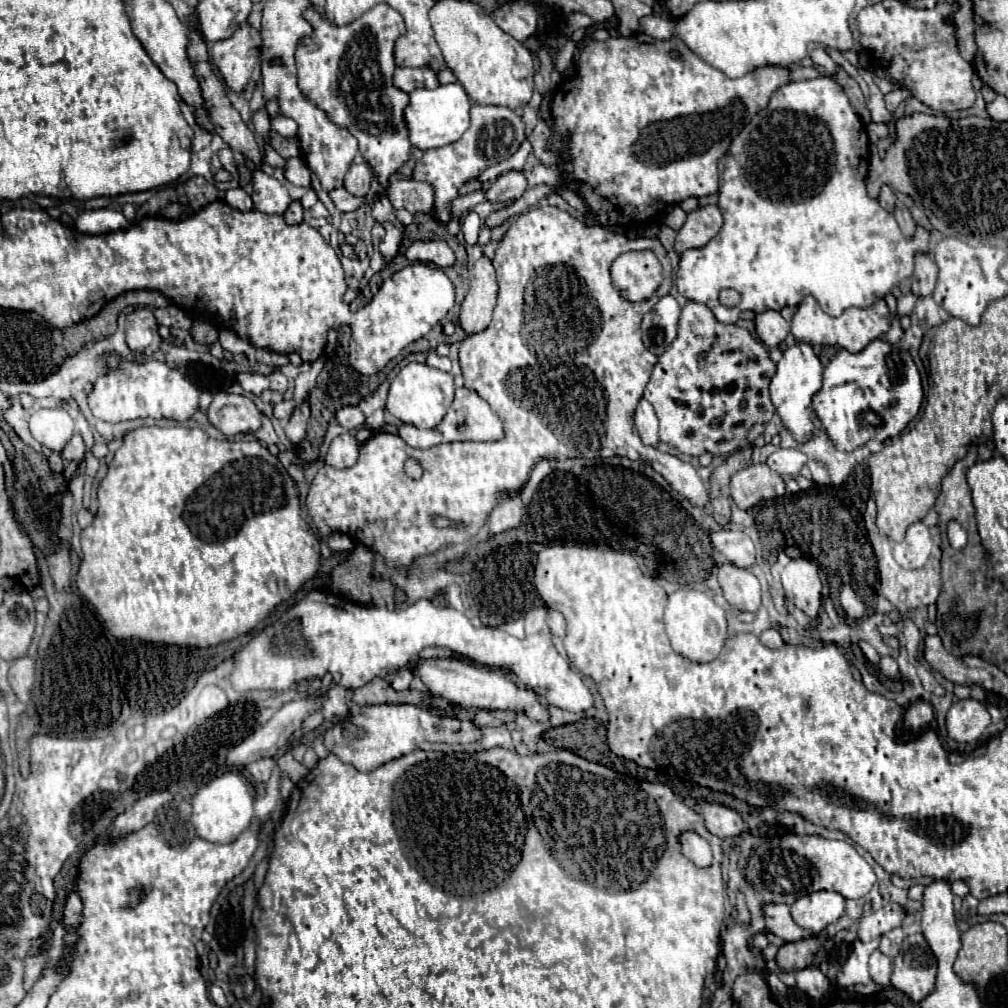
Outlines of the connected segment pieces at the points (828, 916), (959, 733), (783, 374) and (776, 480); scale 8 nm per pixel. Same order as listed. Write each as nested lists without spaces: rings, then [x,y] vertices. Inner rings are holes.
[[[817,891],[799,897],[791,905],[793,921],[809,929],[811,933],[821,933],[827,925],[835,923],[845,911],[845,899],[835,891]]]
[[[963,699],[953,703],[945,719],[947,735],[957,743],[977,741],[989,723],[991,723],[991,717],[985,705],[981,705],[975,699]]]
[[[795,343],[787,351],[783,351],[783,359],[777,363],[777,373],[771,379],[771,401],[775,405],[775,411],[797,443],[807,443],[809,439],[813,439],[813,431],[819,425],[811,401],[813,395],[821,389],[821,375],[823,365],[813,353],[813,347],[807,343]]]
[[[765,463],[749,465],[731,477],[731,497],[739,509],[749,509],[759,501],[785,493],[783,477],[773,473]]]

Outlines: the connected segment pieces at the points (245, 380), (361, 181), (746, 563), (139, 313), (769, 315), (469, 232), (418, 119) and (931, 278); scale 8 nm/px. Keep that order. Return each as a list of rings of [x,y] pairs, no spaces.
[[[241,373],[241,387],[245,391],[251,391],[253,395],[261,395],[263,391],[269,389],[269,381],[265,375],[257,373]]]
[[[353,163],[345,175],[345,189],[355,197],[365,197],[369,193],[369,183],[371,183],[371,173],[369,173],[367,165]]]
[[[709,531],[711,545],[715,551],[719,551],[729,563],[737,567],[751,567],[755,563],[755,547],[753,541],[743,533],[735,531]]]
[[[147,307],[135,309],[133,313],[127,315],[125,333],[127,333],[127,345],[133,353],[153,355],[161,345],[161,337],[157,333],[157,321],[153,317],[153,311]]]
[[[765,311],[755,317],[757,335],[767,347],[777,347],[789,335],[789,323],[777,311]]]
[[[469,211],[467,217],[465,217],[463,223],[461,223],[461,231],[463,231],[463,235],[465,235],[465,243],[467,243],[467,245],[475,245],[475,243],[477,243],[479,229],[481,229],[479,215],[477,215],[475,211]]]
[[[461,83],[451,85],[439,85],[437,89],[415,89],[409,93],[409,105],[403,111],[405,125],[409,129],[411,145],[427,151],[435,147],[443,147],[449,143],[455,143],[469,127],[469,109],[471,101],[461,87]]]
[[[919,253],[915,257],[915,273],[913,273],[913,295],[917,297],[929,297],[935,289],[937,281],[937,265],[929,255]]]

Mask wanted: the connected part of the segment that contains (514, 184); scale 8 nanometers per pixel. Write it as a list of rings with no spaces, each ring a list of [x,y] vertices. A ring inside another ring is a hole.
[[[509,171],[501,175],[485,193],[489,203],[507,203],[519,199],[527,189],[527,179],[523,171]]]

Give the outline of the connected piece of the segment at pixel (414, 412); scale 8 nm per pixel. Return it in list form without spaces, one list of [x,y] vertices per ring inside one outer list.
[[[409,363],[391,381],[385,407],[393,417],[401,419],[407,425],[415,425],[417,429],[431,429],[445,417],[453,401],[453,391],[455,391],[455,385],[449,373],[431,369],[425,363]]]

